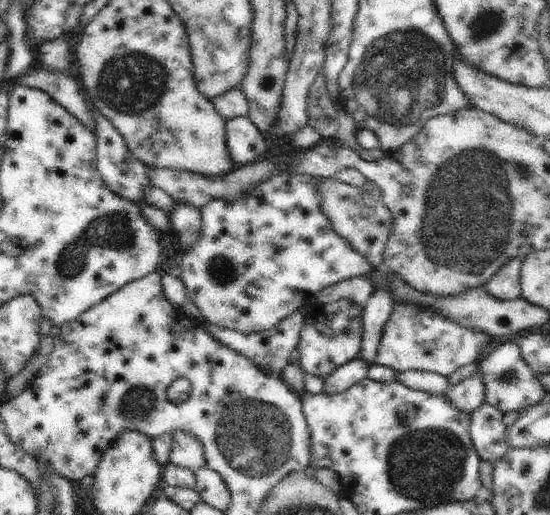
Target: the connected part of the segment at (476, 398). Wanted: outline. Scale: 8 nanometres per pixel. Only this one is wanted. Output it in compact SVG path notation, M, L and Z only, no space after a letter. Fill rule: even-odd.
M477 371L470 378L456 385L450 385L446 390L445 397L457 410L470 415L474 410L477 410L478 406L486 402L484 394L485 385L482 382L482 374Z

